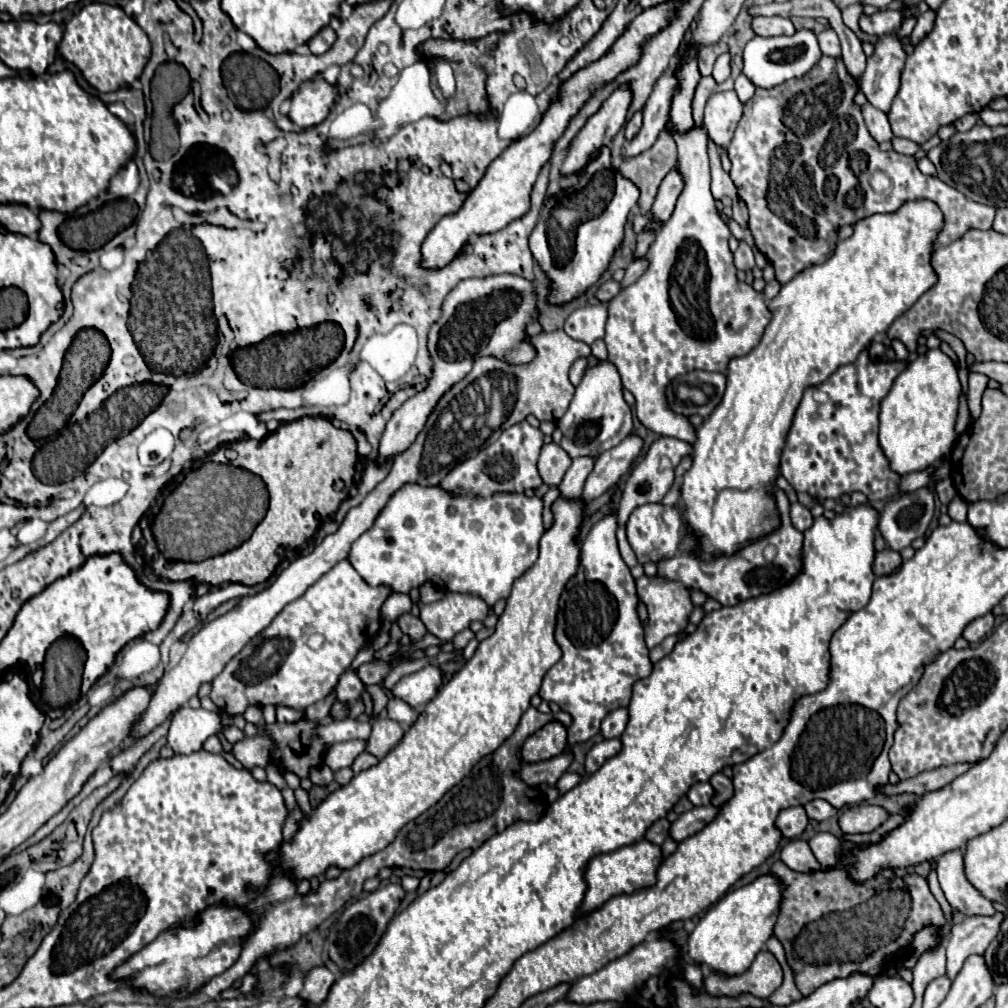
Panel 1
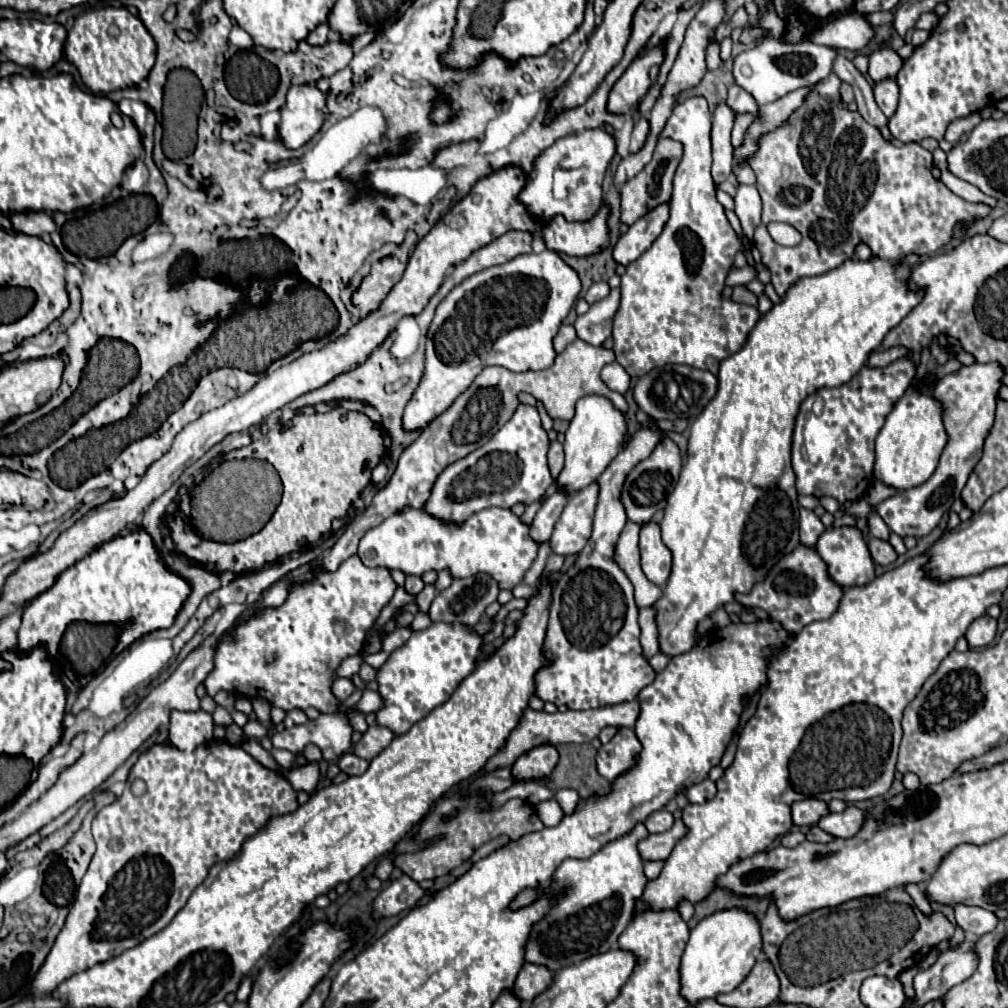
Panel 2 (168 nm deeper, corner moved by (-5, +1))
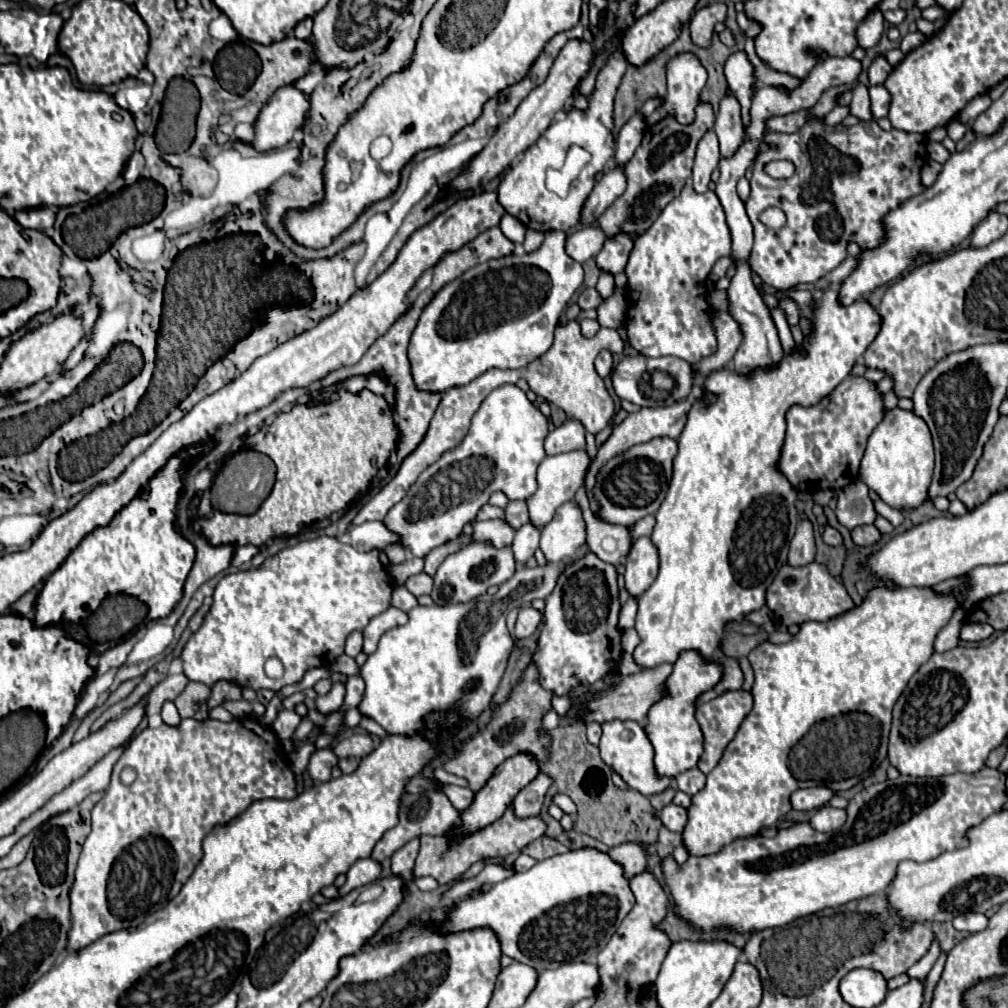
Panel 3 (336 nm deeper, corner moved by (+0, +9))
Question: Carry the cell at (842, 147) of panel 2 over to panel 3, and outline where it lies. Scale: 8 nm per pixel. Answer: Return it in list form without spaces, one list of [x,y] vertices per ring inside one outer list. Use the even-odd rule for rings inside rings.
[[[810,119],[798,133],[768,133],[758,151],[754,175],[750,179],[752,191],[746,199],[746,213],[754,225],[754,247],[750,255],[752,271],[768,287],[786,291],[796,283],[814,283],[838,267],[846,259],[848,241],[856,241],[860,247],[876,247],[876,243],[880,243],[880,235],[884,235],[880,215],[884,215],[884,211],[892,211],[896,203],[904,203],[904,199],[910,199],[916,191],[924,191],[924,185],[920,183],[920,169],[926,155],[926,135],[898,129],[884,131],[876,121],[866,121],[864,125],[858,123],[854,127],[826,127],[820,119]],[[780,159],[788,159],[796,165],[796,173],[790,179],[774,179],[764,173],[766,163]],[[768,207],[780,207],[786,213],[788,223],[780,231],[768,229],[760,223],[758,217]]]

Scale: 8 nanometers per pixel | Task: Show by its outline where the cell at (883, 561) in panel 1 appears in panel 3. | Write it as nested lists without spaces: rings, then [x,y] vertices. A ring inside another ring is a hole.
[[[860,525],[856,529],[850,531],[854,545],[866,547],[866,545],[874,545],[880,541],[880,531],[874,525]]]

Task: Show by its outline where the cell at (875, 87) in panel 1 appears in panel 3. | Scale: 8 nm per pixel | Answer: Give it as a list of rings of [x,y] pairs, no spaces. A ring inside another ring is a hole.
[[[874,85],[870,87],[870,109],[874,119],[886,117],[888,109],[890,109],[890,93],[884,89],[884,85]]]

